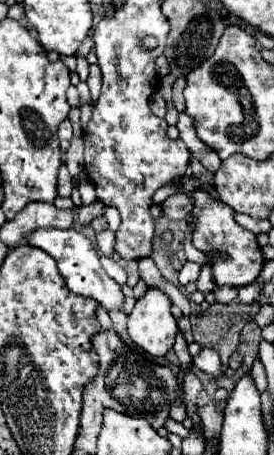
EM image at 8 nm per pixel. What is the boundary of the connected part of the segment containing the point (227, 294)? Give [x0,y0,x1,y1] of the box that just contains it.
[213,287,237,305]

